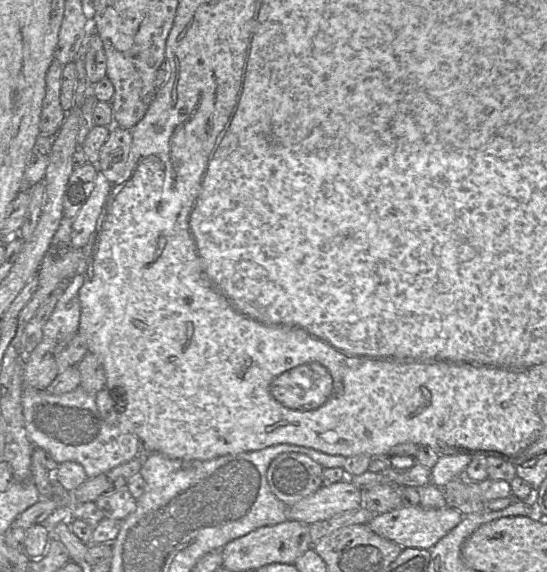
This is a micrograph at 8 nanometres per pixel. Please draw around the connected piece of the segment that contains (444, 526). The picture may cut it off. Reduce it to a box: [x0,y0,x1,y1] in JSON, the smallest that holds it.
[368,505,463,550]

